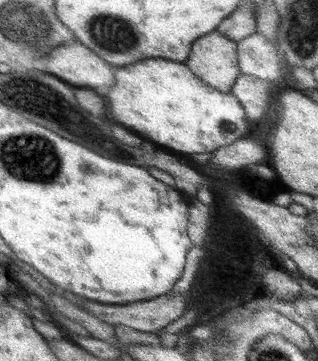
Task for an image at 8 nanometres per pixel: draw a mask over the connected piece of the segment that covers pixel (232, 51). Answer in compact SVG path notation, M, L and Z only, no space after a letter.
M218 31L213 32L195 44L186 66L211 87L224 94L232 94L243 74L238 44Z

